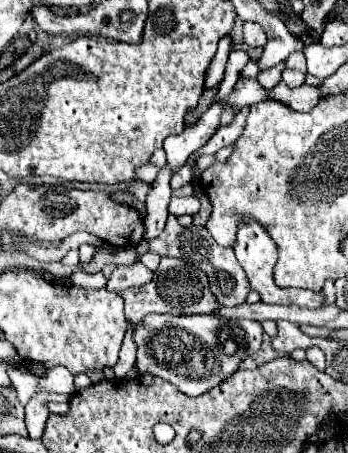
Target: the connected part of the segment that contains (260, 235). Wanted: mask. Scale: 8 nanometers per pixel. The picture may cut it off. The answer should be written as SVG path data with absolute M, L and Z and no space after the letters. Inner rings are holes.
M245 220L239 226L237 242L235 242L233 250L235 250L235 256L241 264L241 268L247 272L251 288L261 294L261 302L265 302L265 304L295 304L295 306L303 306L303 308L321 308L325 304L323 292L309 292L309 290L301 290L301 288L277 288L277 284L273 282L273 266L277 262L277 248L275 248L275 242L269 238L269 234L261 228L259 222Z

